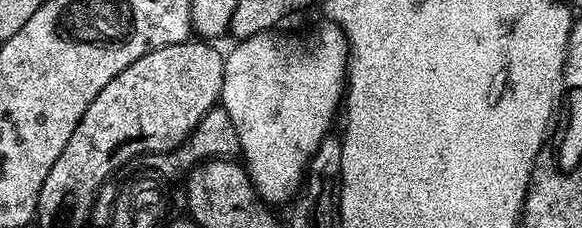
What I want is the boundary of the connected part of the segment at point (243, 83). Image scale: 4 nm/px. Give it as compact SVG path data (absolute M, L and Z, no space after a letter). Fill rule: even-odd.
M324 22L324 25L322 25L317 32L308 32L305 36L283 36L280 30L260 32L256 36L250 37L249 40L239 41L235 47L236 49L234 49L232 53L230 51L227 53L224 62L224 85L220 91L222 107L230 114L230 122L234 122L234 130L238 130L242 163L244 167L248 169L248 177L252 179L252 185L256 187L256 193L258 193L261 200L269 206L277 206L276 204L284 203L287 205L300 191L304 173L308 167L310 158L314 154L314 150L318 150L322 138L333 131L332 123L334 123L335 120L337 123L338 113L341 111L342 101L346 96L346 85L348 82L348 58L350 55L348 38L337 24Z

